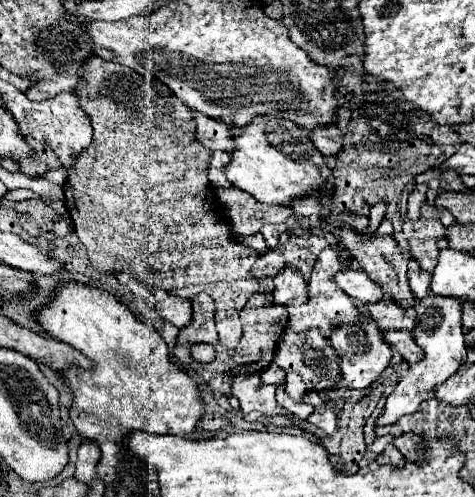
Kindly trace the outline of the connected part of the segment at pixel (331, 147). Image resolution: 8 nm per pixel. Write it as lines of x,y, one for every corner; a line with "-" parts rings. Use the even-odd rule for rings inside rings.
320,126
312,132
312,142
318,146
318,150
330,158
338,156
342,152
342,134
336,126

